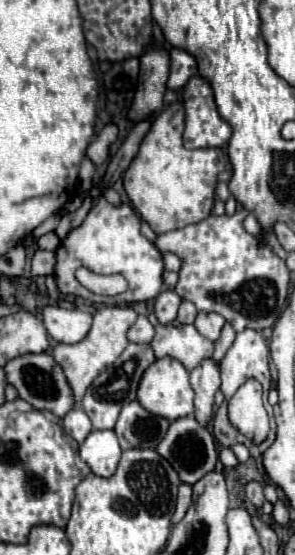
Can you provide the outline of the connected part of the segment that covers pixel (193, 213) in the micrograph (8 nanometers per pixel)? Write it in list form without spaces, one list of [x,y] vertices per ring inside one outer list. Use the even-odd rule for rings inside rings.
[[[171,103],[157,113],[149,133],[145,135],[147,139],[143,139],[137,157],[123,175],[123,185],[131,205],[157,235],[199,223],[207,219],[213,209],[219,159],[223,151],[215,147],[185,149],[181,143],[183,123],[185,111],[181,103]]]

